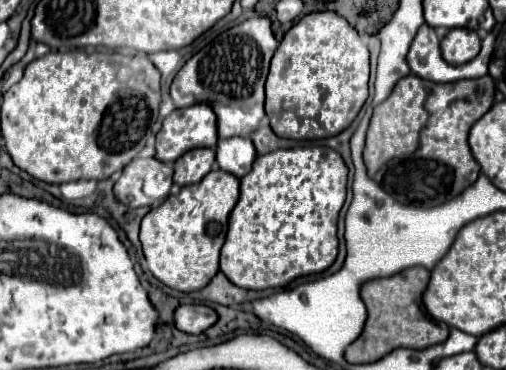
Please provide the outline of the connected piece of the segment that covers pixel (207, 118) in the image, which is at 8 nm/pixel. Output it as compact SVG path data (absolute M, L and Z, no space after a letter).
M208 104L170 112L156 134L156 158L174 162L186 150L216 144L216 116Z

